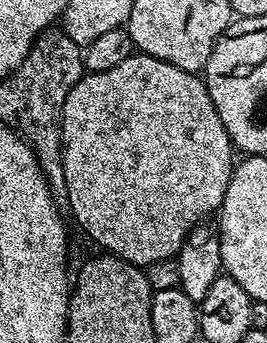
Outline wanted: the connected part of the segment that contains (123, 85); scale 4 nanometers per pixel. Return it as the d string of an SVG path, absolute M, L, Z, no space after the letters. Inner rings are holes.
M131 54L124 58L124 62L112 66L112 70L86 72L80 82L70 88L62 107L62 142L62 165L66 183L64 199L70 203L70 212L74 215L75 222L102 247L99 249L103 253L119 256L139 266L177 257L186 236L203 219L201 216L206 216L209 212L217 213L221 209L236 163L236 152L228 138L228 130L224 130L224 122L220 122L220 114L216 114L216 106L212 106L205 79L188 70L180 70L180 66L172 66L172 62L141 54Z

